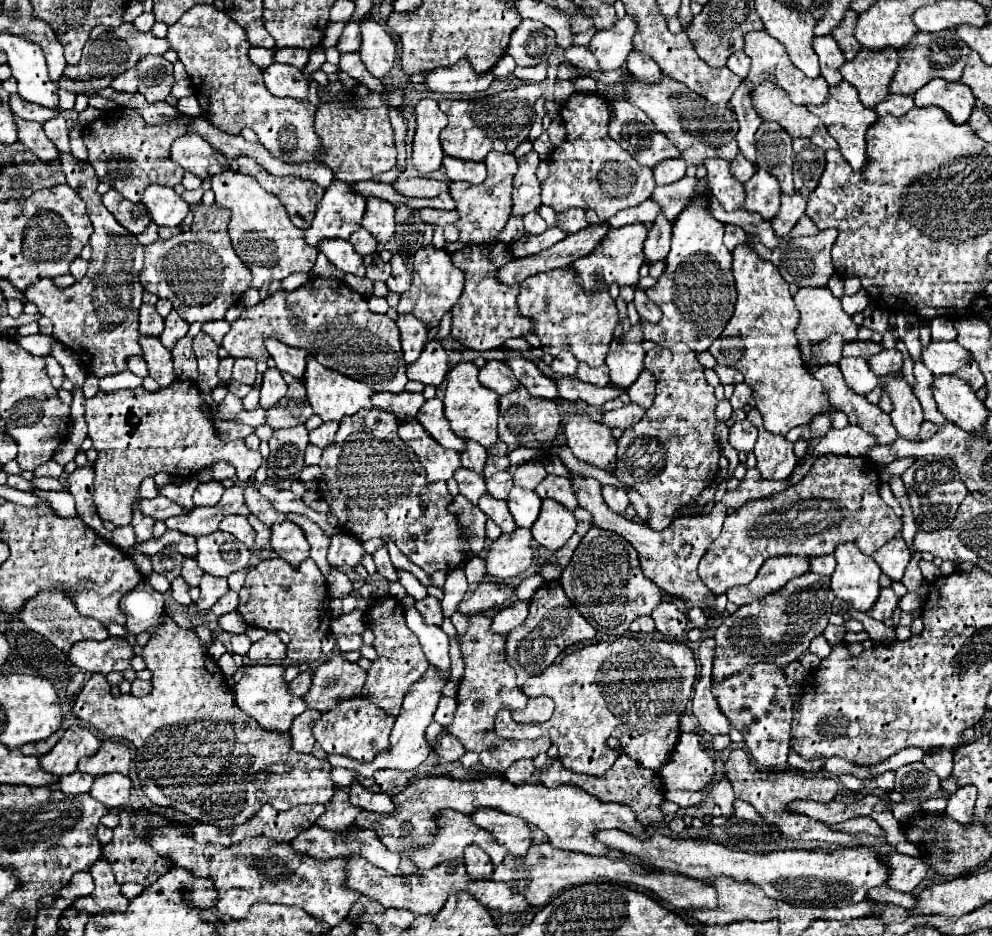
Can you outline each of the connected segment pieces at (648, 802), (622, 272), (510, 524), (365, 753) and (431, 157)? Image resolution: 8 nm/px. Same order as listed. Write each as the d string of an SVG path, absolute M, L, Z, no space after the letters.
M620 755L616 759L616 763L612 765L612 769L608 773L604 773L602 777L592 777L592 775L582 775L582 773L572 773L566 771L564 765L560 761L552 761L540 775L542 783L546 783L546 787L554 787L554 785L562 785L562 783L570 783L576 787L582 787L584 791L588 791L590 795L598 797L604 803L618 803L618 805L626 805L636 813L636 819L642 825L650 825L656 823L664 817L664 813L658 809L658 805L664 801L664 787L660 781L660 775L654 775L652 771L646 771L644 767L640 767L638 763L634 763L628 755Z
M632 223L632 225L612 229L602 239L598 249L592 251L592 255L586 255L572 265L572 269L576 271L576 279L582 281L582 287L586 291L602 291L602 287L608 287L612 283L616 283L618 287L636 285L636 281L638 281L636 275L638 275L638 269L644 261L642 245L644 245L646 233L648 233L648 229L642 223Z
M490 493L482 495L478 501L478 507L486 513L488 519L492 519L504 533L512 533L516 529L514 519L510 519L510 509L506 507L504 499L492 499Z
M358 695L338 703L330 711L324 711L320 719L314 721L312 731L314 731L314 739L322 745L326 753L338 753L338 755L346 755L356 761L368 763L374 759L374 755L378 755L378 751L386 751L386 747L390 745L388 737L394 721L396 717L386 715L386 711L376 707L370 699L364 699L362 695Z
M420 99L414 105L414 117L416 135L412 143L412 165L420 171L420 175L430 175L442 165L444 153L438 137L448 125L448 119L434 99Z

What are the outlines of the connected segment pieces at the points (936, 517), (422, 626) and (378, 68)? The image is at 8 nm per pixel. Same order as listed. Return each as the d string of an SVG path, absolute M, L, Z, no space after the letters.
M920 457L916 459L904 473L902 481L906 487L906 497L910 503L910 509L914 513L916 525L920 531L934 531L948 527L958 511L958 505L968 495L966 485L962 483L954 463L950 459L938 459L938 457Z
M406 609L406 625L414 631L418 637L424 655L428 657L430 665L442 671L444 677L450 675L450 657L448 657L448 635L442 631L442 627L434 627L418 615L414 609Z
M370 19L362 23L362 45L360 45L360 57L366 65L366 69L378 77L384 79L392 67L394 67L394 59L396 59L396 45L392 41L392 37L384 31L384 27Z

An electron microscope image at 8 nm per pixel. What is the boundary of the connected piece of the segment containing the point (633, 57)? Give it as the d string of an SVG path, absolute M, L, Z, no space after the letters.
M630 53L628 59L626 59L626 67L630 71L634 71L636 77L642 77L642 79L648 79L648 81L658 81L658 73L660 73L660 67L654 63L654 59L642 55L642 53Z

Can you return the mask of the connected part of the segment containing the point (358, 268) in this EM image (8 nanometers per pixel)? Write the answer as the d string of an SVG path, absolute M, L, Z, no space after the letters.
M322 239L322 247L318 247L318 249L340 271L354 273L360 277L366 275L366 269L362 267L362 255L358 255L348 241L344 241L344 239Z

